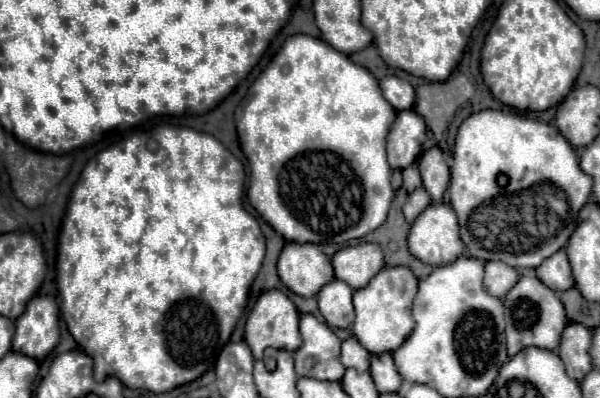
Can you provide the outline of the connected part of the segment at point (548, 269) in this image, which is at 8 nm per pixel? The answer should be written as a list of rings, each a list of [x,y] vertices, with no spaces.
[[[558,250],[558,254],[554,254],[554,258],[546,258],[546,262],[542,262],[542,266],[538,266],[538,270],[534,270],[534,274],[556,292],[564,292],[574,286],[566,250]]]

